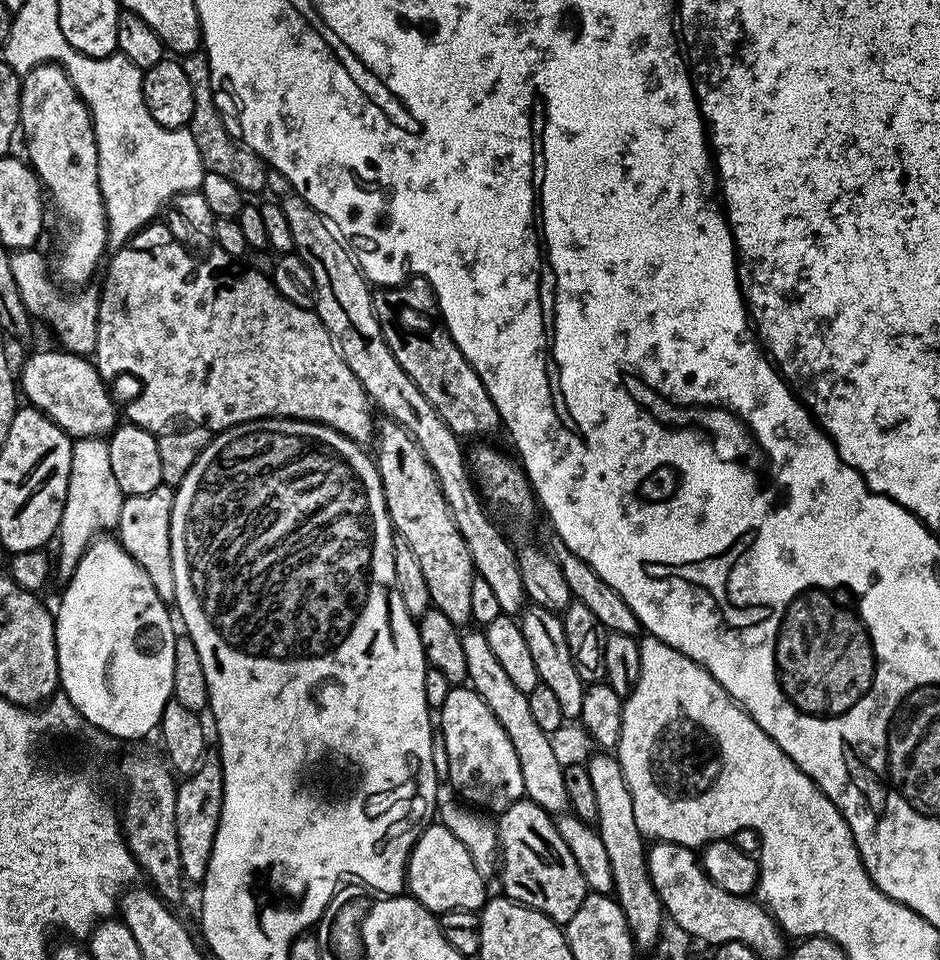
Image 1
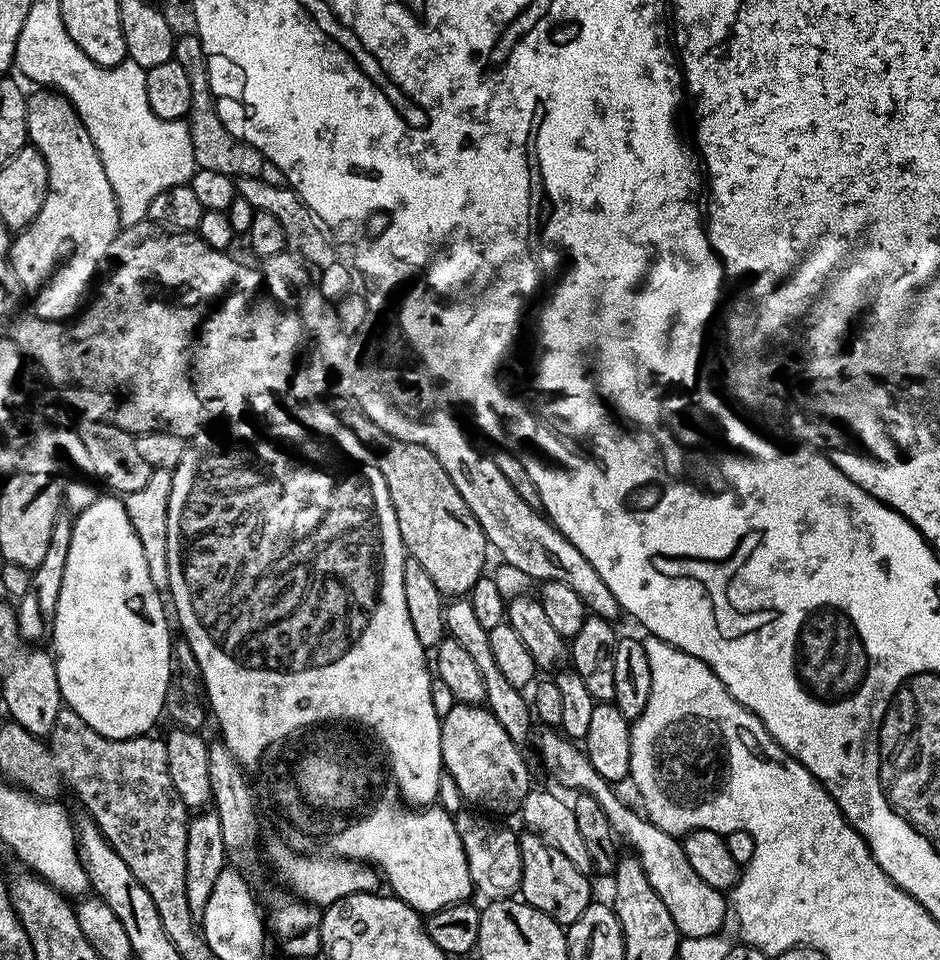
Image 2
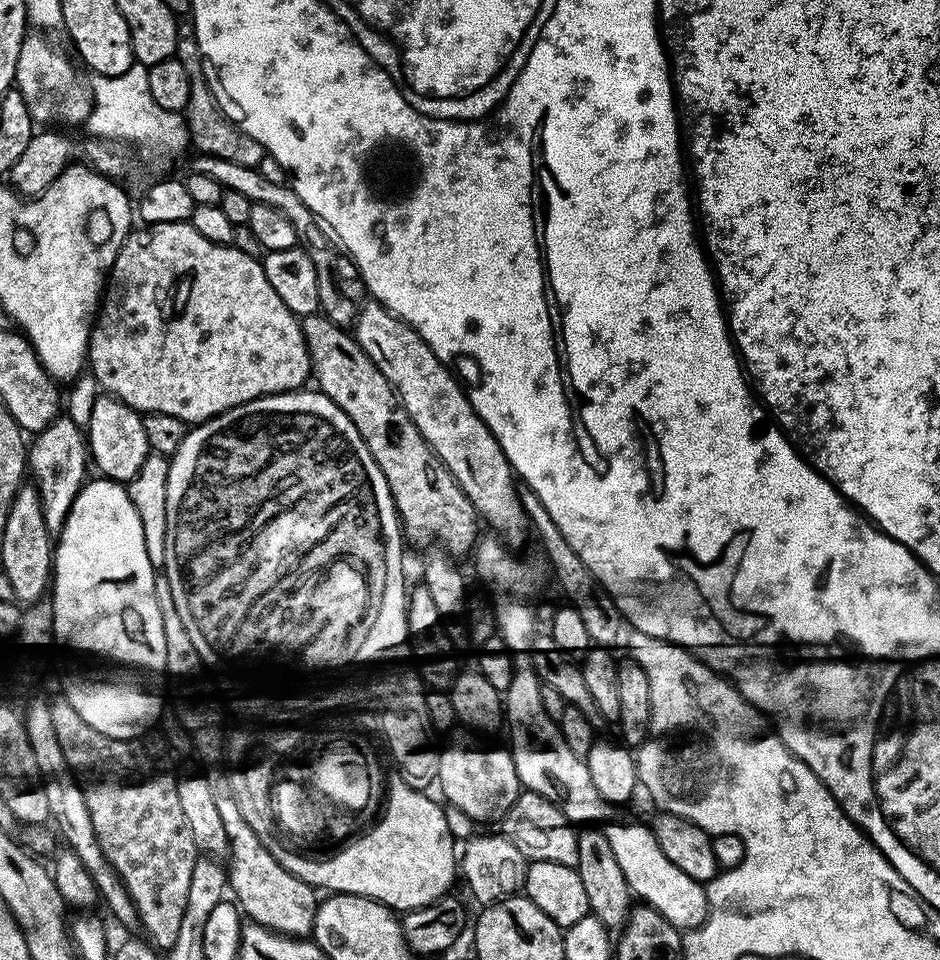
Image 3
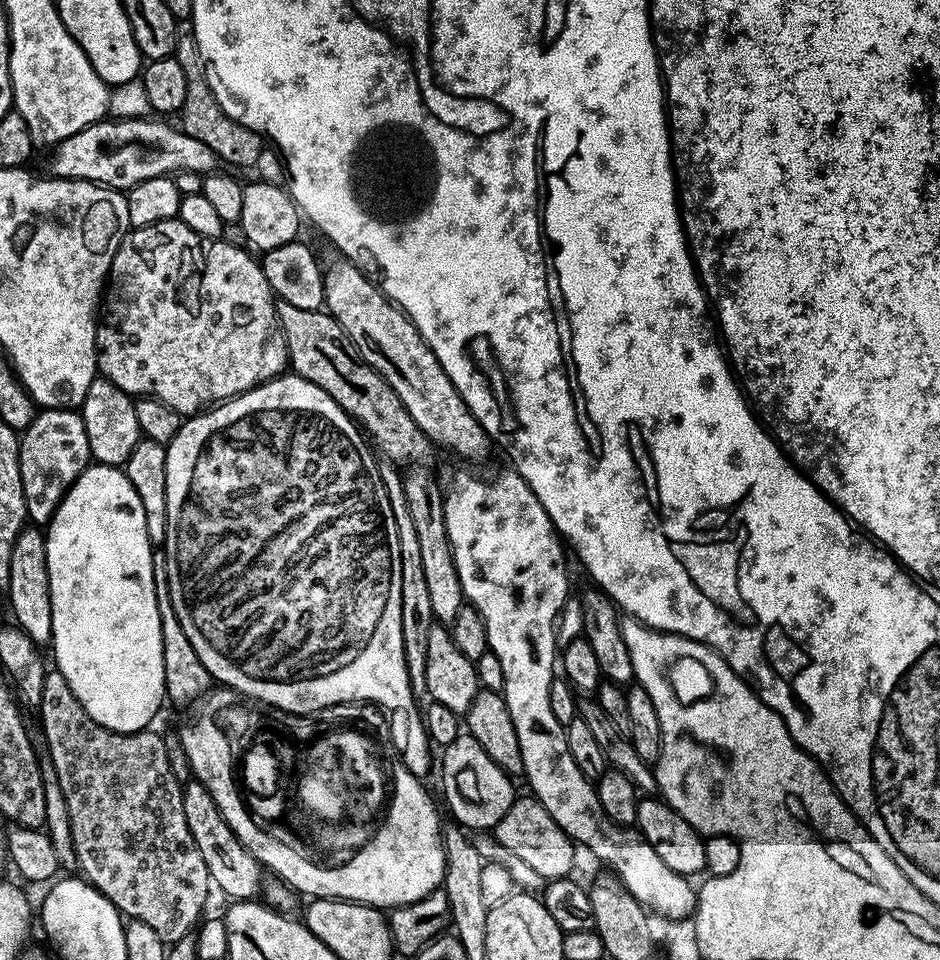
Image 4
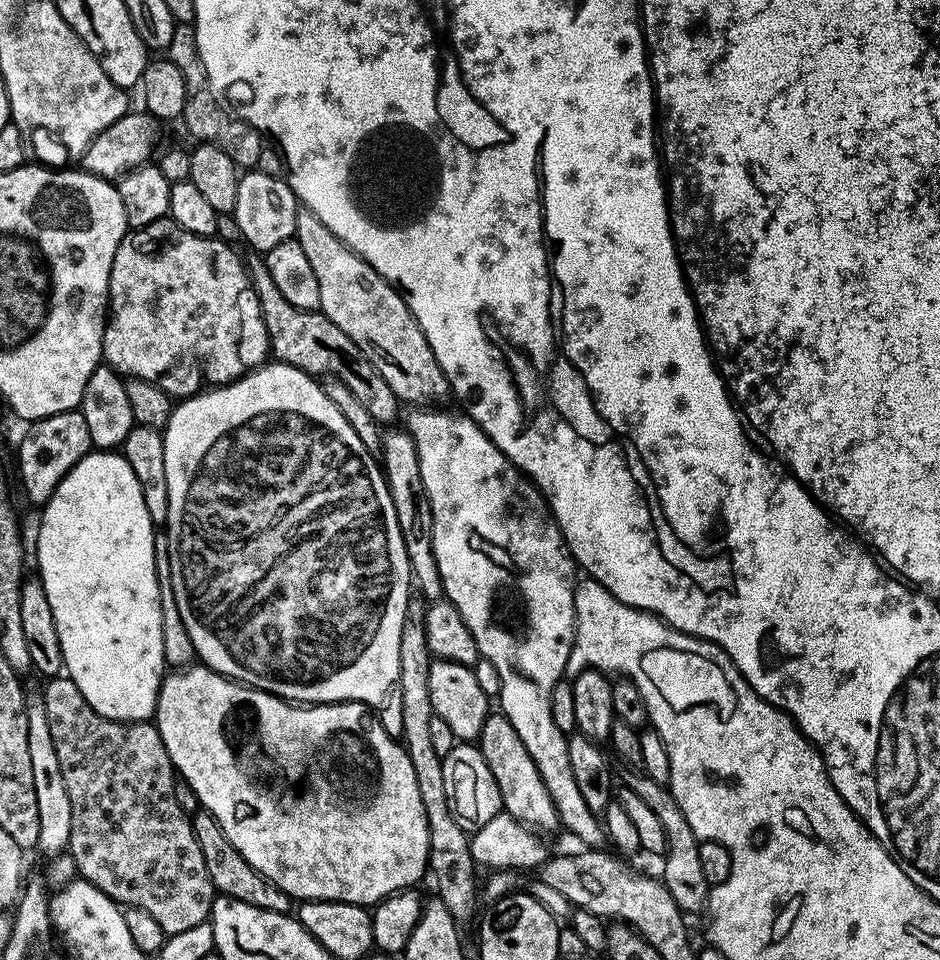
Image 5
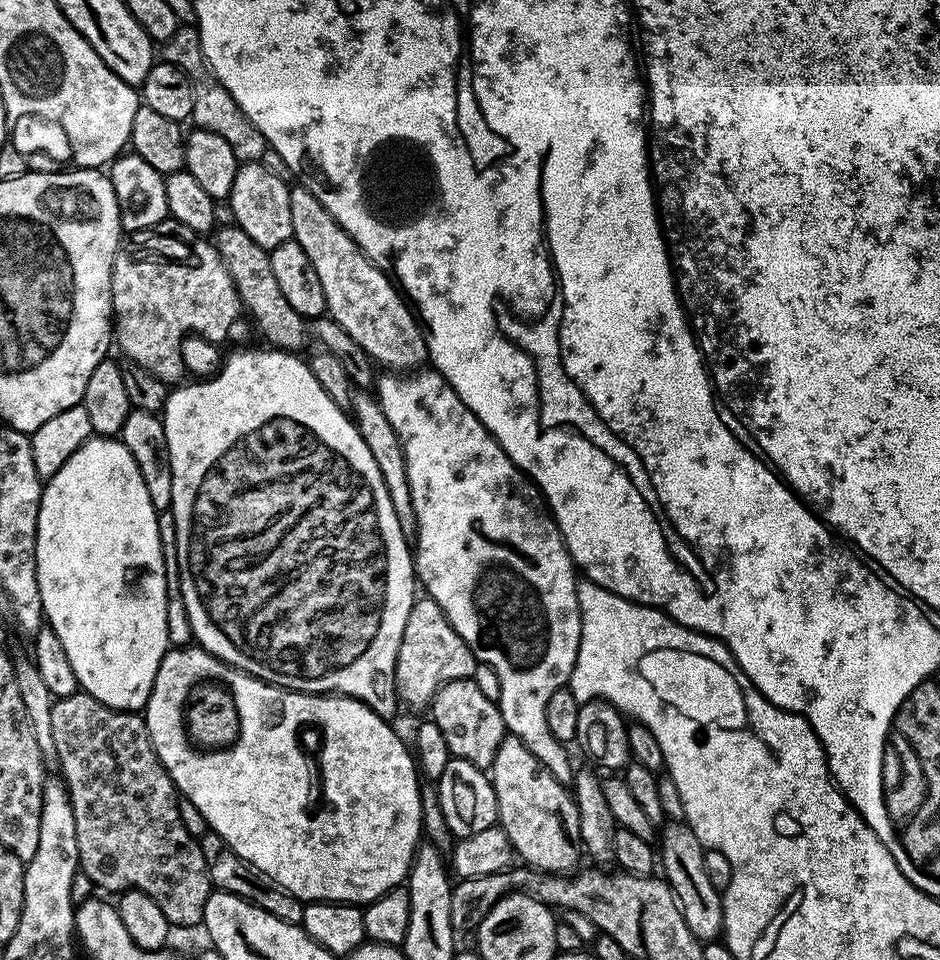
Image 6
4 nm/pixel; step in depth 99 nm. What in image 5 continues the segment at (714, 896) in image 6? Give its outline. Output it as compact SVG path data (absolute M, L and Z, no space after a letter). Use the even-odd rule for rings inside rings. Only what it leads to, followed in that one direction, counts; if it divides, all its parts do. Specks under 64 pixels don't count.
M625 771L623 775L623 787L634 790L634 794L638 794L638 798L642 798L642 802L646 802L646 806L650 806L650 810L654 810L658 822L662 822L662 830L666 830L668 848L662 857L662 863L664 863L662 883L670 890L674 902L680 907L681 912L685 914L703 913L708 902L710 885L706 882L702 865L700 865L698 846L701 840L694 834L694 830L690 830L690 822L686 822L686 814L682 814L678 802L665 785L654 782L649 776L643 774Z

